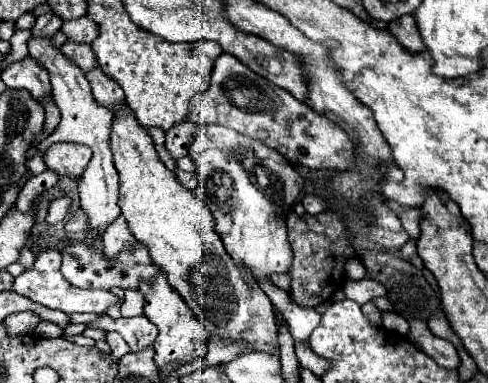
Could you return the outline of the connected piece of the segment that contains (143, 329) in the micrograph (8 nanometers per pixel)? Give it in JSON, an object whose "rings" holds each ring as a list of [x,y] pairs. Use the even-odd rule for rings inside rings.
{"rings":[[[101,315],[95,321],[87,323],[87,327],[102,329],[105,331],[117,331],[129,345],[131,351],[143,351],[153,345],[157,329],[155,325],[145,317],[131,317],[131,319],[113,319],[109,315]]]}

